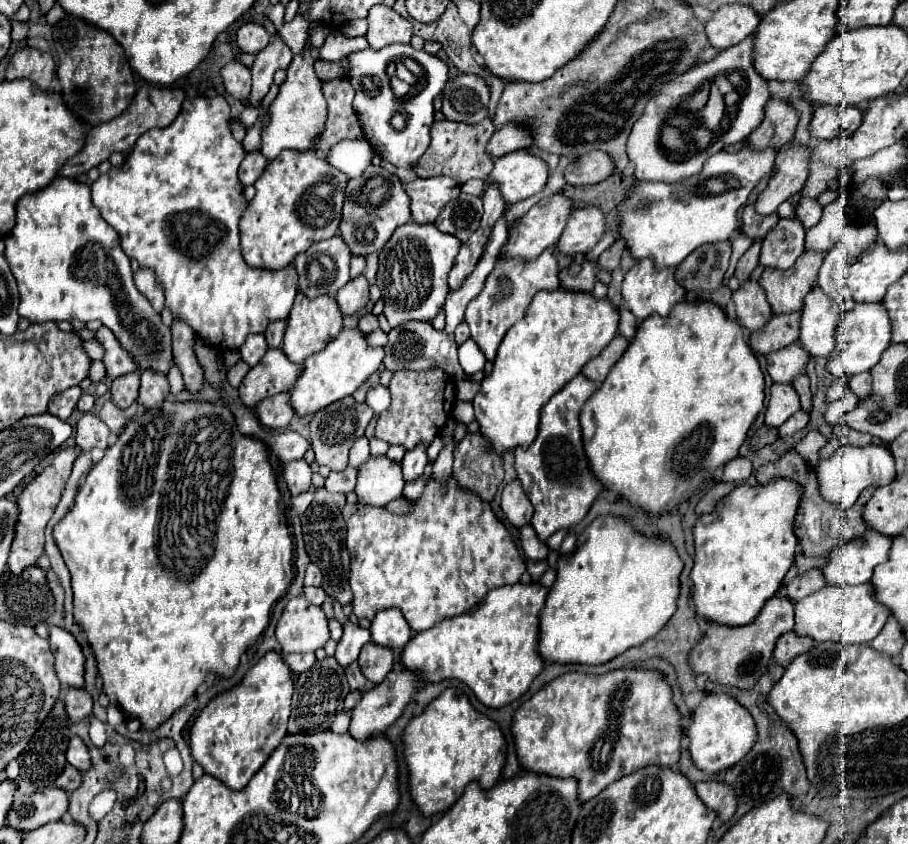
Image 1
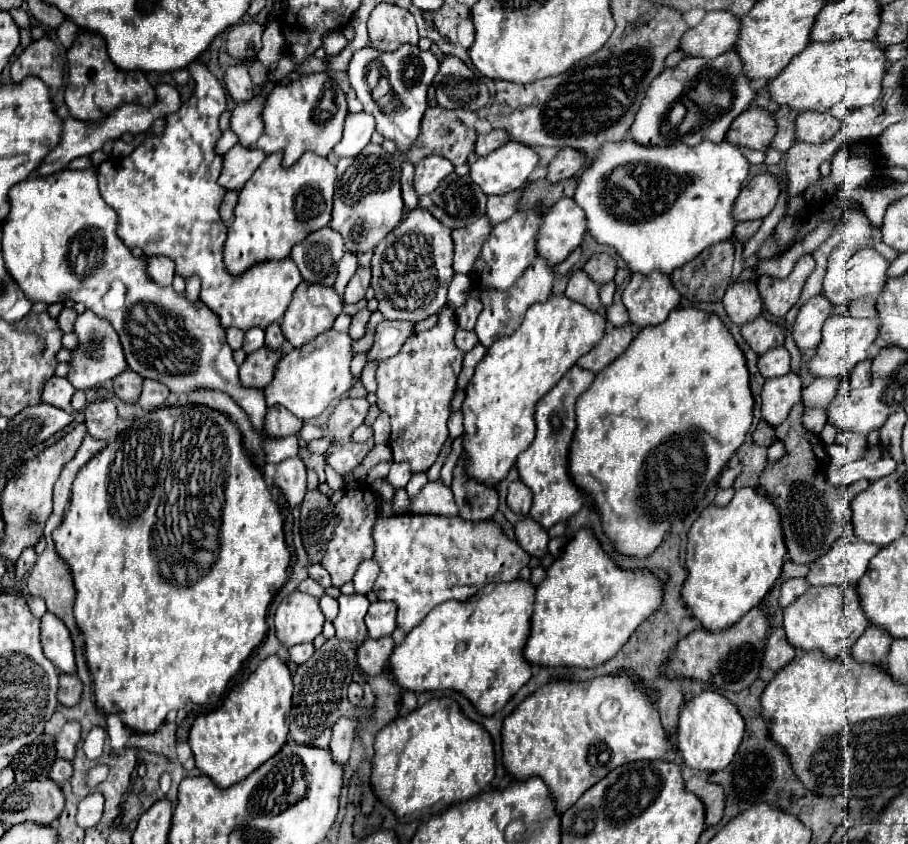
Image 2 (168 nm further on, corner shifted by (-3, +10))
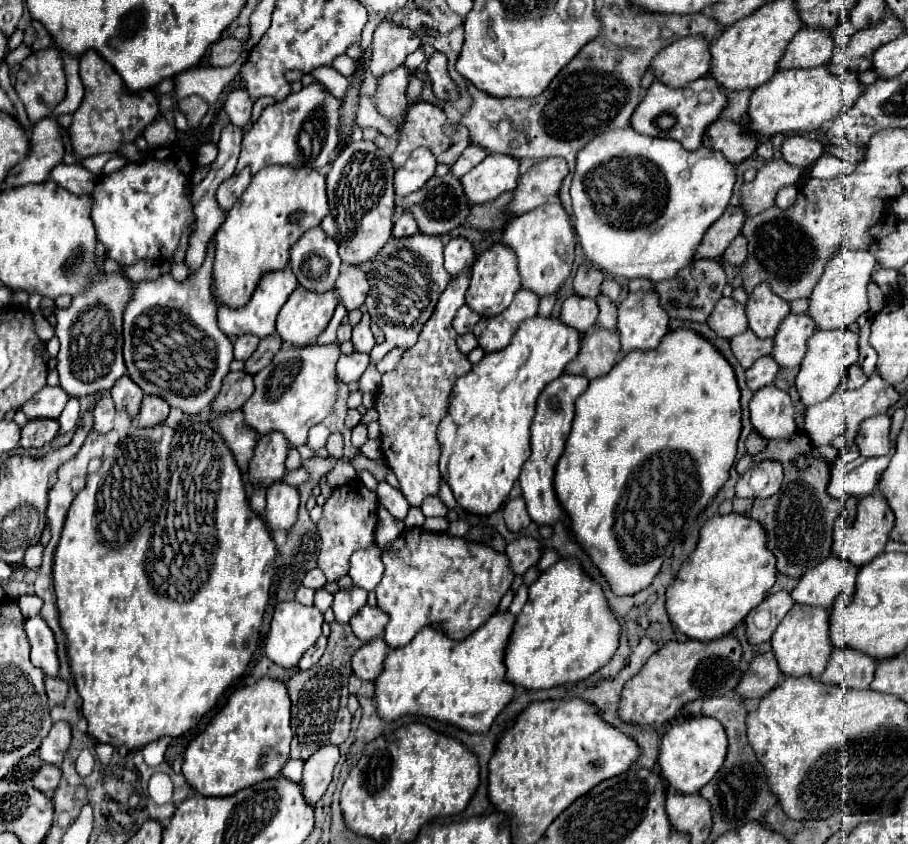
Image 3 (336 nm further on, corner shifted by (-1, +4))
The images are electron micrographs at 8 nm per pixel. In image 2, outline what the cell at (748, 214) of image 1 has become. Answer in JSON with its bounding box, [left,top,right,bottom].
[734,220,762,242]

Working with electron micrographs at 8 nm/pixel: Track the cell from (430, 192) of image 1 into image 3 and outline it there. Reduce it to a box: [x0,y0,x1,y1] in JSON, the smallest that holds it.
[394,148,436,196]

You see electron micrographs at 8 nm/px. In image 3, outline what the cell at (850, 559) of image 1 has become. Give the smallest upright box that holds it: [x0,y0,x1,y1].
[790,554,858,608]

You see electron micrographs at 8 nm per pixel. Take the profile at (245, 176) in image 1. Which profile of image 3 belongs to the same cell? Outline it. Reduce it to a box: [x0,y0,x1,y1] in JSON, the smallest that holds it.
[216,170,250,212]

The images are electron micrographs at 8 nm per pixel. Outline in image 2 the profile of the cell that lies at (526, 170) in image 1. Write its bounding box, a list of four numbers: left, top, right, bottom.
[470,140,540,196]

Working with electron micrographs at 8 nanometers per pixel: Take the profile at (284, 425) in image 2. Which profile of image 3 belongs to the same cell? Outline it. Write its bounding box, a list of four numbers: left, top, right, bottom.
[248,432,290,488]

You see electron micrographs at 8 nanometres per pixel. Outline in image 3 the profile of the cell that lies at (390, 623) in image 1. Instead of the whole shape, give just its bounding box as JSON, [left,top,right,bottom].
[350,606,388,642]

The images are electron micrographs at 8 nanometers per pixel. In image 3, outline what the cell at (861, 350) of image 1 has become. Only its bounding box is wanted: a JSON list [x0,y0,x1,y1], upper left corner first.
[796,330,858,406]

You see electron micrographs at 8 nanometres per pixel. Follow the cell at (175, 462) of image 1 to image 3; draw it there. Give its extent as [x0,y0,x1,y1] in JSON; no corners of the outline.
[54,418,276,750]

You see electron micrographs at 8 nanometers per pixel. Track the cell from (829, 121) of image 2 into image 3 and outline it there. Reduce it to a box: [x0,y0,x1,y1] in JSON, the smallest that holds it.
[782,134,824,170]

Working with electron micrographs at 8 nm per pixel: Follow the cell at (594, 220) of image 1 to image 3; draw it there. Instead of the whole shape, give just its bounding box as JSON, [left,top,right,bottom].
[502,202,576,298]

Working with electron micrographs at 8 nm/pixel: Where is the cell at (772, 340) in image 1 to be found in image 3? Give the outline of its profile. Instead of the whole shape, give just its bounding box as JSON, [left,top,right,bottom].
[730,330,774,368]

